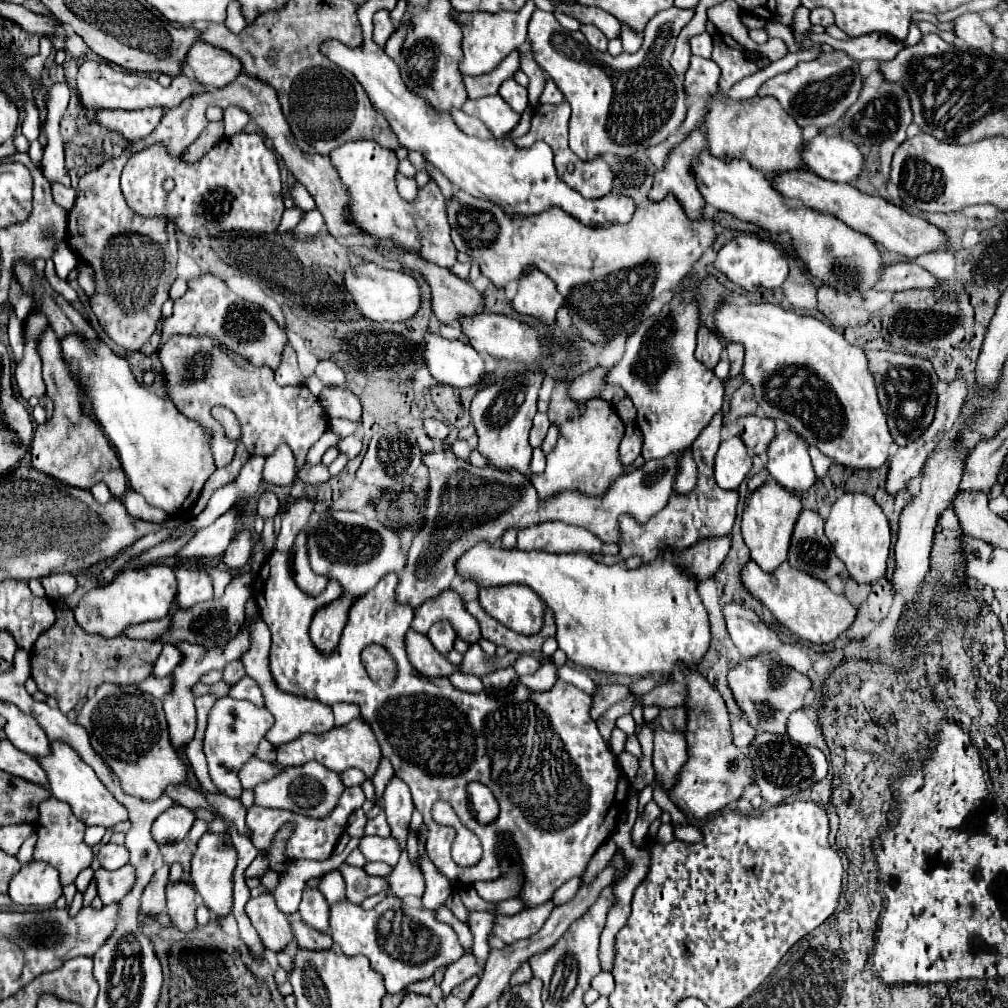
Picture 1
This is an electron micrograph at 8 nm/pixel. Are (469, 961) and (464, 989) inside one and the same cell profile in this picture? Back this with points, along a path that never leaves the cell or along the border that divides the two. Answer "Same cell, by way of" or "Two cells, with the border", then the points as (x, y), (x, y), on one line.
Two cells, with the border (451, 993), (451, 990), (456, 988), (461, 982), (465, 982), (465, 980), (478, 973)

